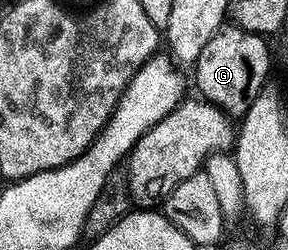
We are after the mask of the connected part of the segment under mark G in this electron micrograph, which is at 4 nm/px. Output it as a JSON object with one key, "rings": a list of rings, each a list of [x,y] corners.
{"rings":[[[227,22],[219,28],[205,50],[201,50],[195,59],[195,88],[200,97],[209,104],[215,104],[232,118],[241,118],[253,106],[257,94],[268,87],[267,75],[271,72],[271,52],[267,49],[268,41],[256,32],[247,32]]]}

